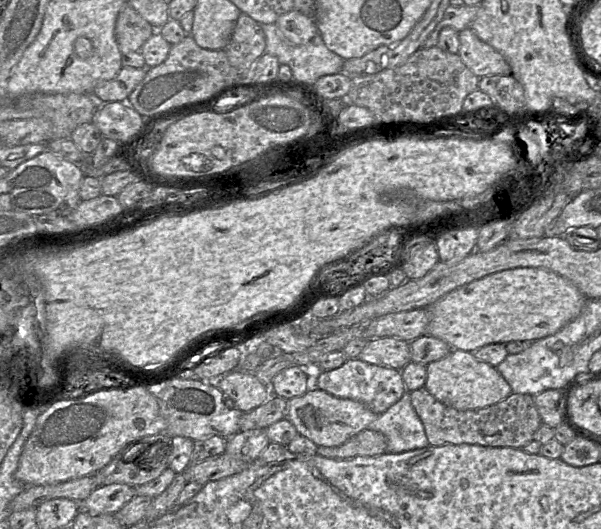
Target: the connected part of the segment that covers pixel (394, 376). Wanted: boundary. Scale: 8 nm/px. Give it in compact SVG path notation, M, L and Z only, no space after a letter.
M348 359L337 369L323 371L318 377L317 386L334 397L360 402L377 415L387 411L406 392L401 370L372 365L359 359Z

